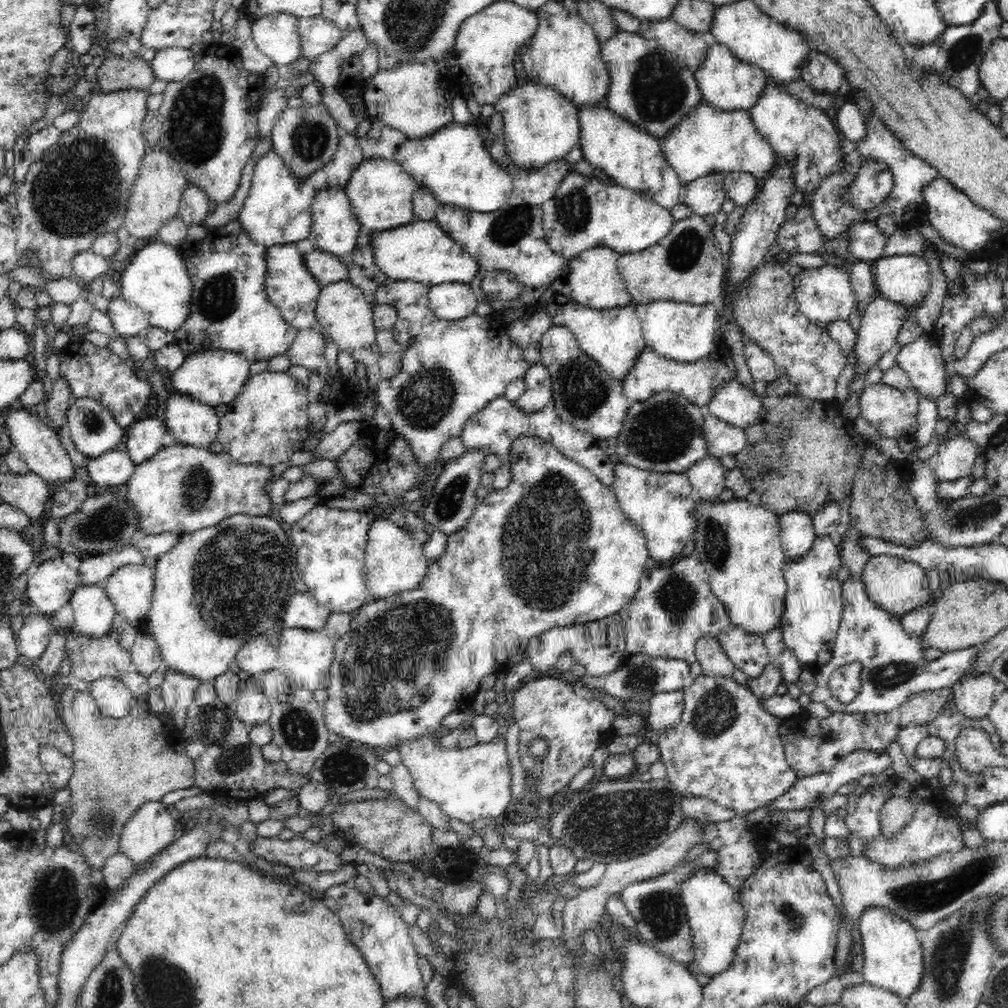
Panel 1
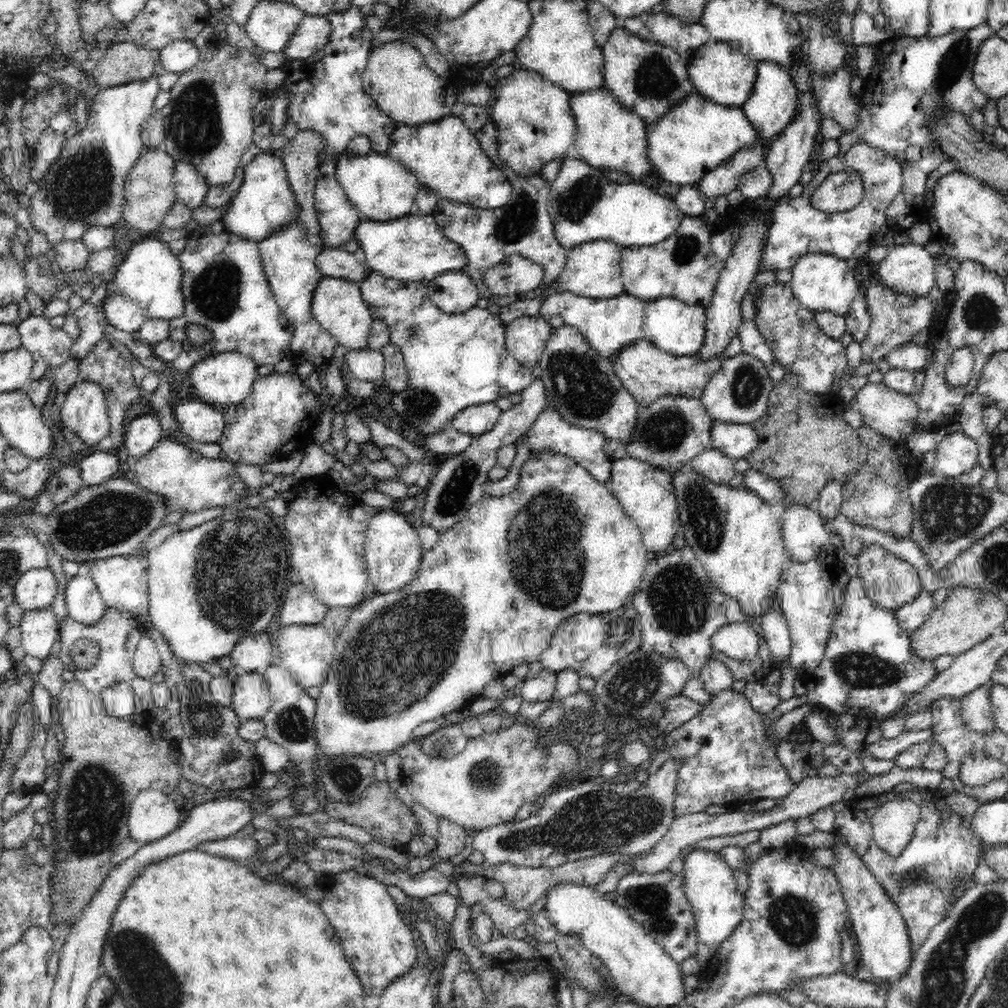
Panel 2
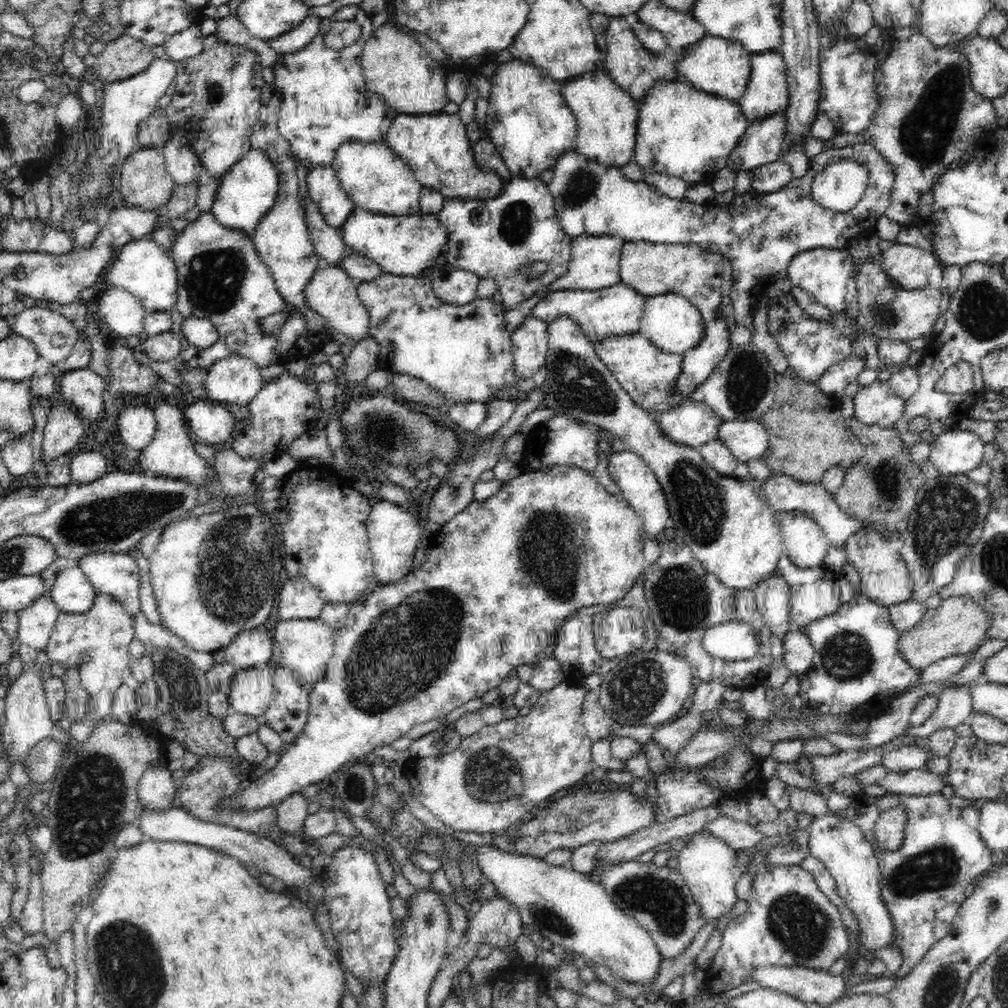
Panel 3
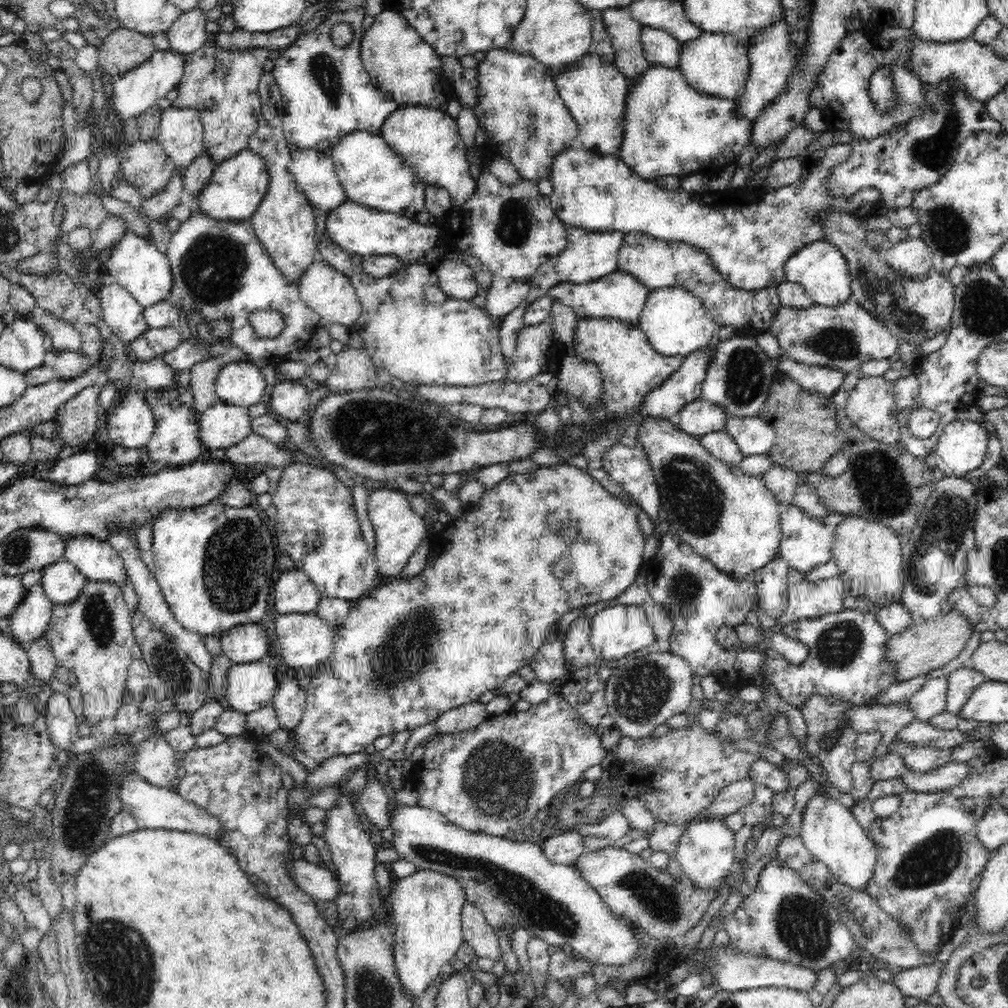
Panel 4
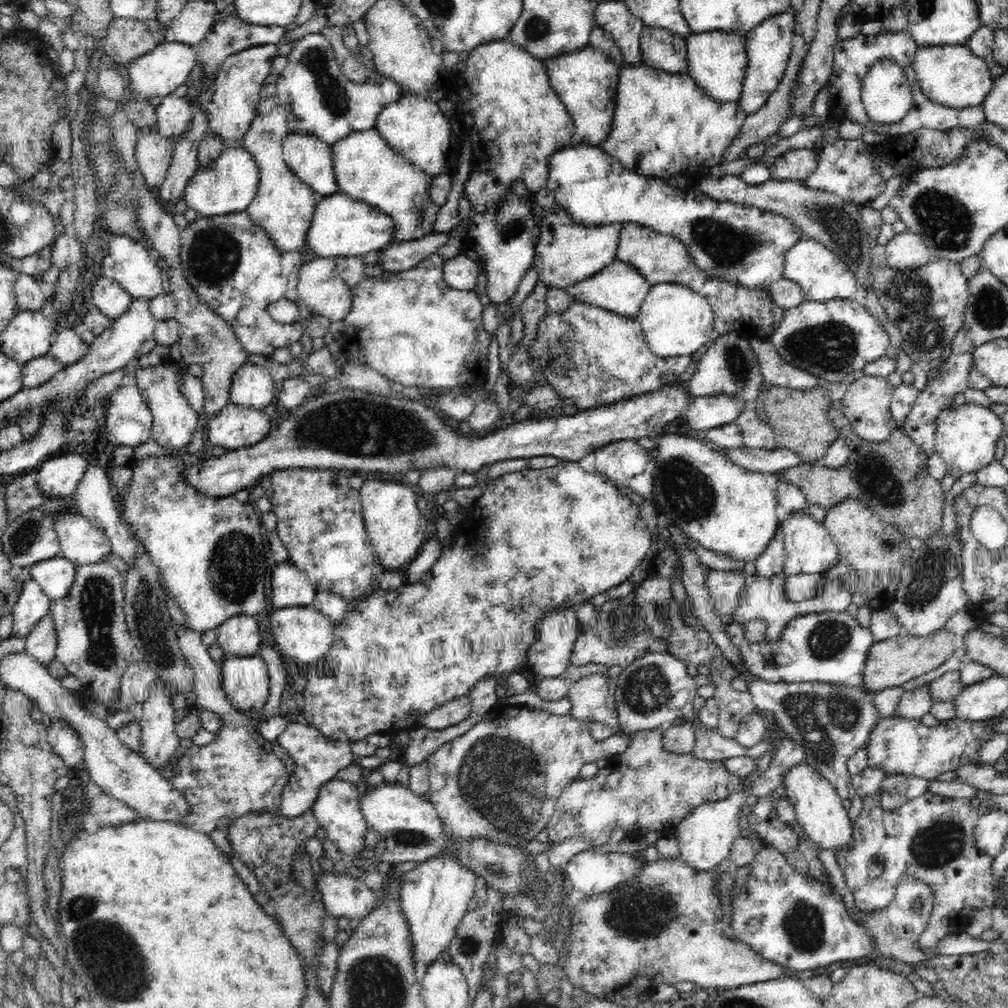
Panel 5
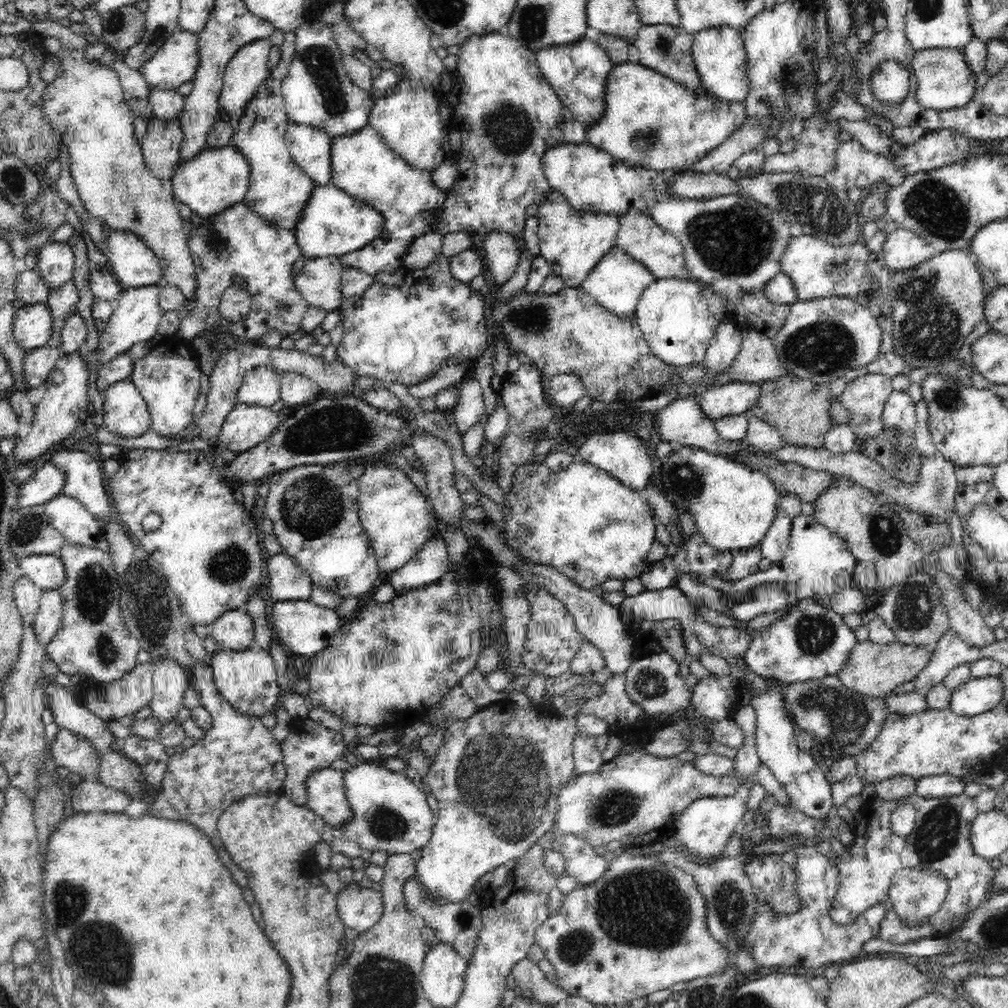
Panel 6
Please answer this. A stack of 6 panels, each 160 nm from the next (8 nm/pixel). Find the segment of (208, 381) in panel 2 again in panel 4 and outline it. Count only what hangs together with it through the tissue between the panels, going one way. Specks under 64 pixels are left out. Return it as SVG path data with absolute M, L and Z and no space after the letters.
M251 360L235 361L220 370L215 392L219 402L249 408L262 403L266 382L262 370Z

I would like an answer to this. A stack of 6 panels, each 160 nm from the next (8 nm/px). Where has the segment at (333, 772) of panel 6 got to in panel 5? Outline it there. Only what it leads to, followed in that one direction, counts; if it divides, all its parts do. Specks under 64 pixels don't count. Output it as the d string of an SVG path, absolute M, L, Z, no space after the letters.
M338 778L329 780L320 785L316 802L311 808L319 825L327 833L327 838L334 842L343 858L348 856L351 860L358 860L360 853L366 850L365 836L368 826L359 807L359 793L360 787L355 783Z

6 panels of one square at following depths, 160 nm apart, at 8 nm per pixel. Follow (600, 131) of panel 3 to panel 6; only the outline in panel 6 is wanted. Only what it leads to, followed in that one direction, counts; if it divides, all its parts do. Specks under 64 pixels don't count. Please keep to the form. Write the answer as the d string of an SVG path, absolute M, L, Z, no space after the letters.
M586 35L572 44L556 45L538 49L535 53L539 62L539 71L545 81L556 91L574 117L588 128L598 117L602 116L605 100L605 80L609 70L614 66L607 52L599 46L594 35Z

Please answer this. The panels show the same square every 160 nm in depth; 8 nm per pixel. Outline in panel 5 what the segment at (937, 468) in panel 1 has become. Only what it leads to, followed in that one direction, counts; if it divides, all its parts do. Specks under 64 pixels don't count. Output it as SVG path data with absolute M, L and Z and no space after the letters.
M978 404L942 408L936 420L935 452L944 459L947 472L955 479L966 472L976 472L994 460L996 444L1003 436L1004 422L997 412Z

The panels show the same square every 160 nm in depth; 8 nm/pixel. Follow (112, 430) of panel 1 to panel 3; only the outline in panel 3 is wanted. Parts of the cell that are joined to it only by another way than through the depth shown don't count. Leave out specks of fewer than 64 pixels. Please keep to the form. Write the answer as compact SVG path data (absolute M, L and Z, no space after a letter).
M88 368L65 372L61 382L62 401L77 408L79 416L85 420L85 426L96 426L105 418L103 393L107 384L98 373Z

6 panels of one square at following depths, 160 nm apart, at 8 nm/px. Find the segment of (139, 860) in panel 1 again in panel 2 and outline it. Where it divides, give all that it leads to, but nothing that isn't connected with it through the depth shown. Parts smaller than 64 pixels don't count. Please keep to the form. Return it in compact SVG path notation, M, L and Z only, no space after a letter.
M154 789L141 790L128 814L129 836L137 844L152 844L180 826L180 812L173 795Z

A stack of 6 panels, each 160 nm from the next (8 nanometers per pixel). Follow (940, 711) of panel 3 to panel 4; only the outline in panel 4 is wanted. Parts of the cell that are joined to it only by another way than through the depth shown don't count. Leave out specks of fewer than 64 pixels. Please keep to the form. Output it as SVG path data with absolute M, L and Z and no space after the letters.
M960 667L949 674L946 711L957 715L962 705L970 698L971 692L974 692L979 684L986 681L984 675L972 667Z

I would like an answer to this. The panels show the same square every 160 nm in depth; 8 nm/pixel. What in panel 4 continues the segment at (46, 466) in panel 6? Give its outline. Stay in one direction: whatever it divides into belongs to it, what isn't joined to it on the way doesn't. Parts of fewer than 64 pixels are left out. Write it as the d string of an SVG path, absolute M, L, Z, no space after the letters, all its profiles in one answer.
M92 452L74 453L67 458L58 459L49 468L49 481L64 486L80 484L94 478L96 468L96 456Z

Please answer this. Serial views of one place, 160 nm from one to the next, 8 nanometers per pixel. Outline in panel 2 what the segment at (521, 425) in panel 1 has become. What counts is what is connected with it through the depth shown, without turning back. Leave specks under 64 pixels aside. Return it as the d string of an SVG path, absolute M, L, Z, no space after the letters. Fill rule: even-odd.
M496 403L470 406L457 412L457 416L454 416L454 420L452 420L452 425L468 440L473 439L492 430L502 414L501 412L502 410L496 407ZM553 408L544 409L538 419L532 424L532 427L516 442L516 456L513 463L508 468L508 474L500 480L493 481L490 486L484 490L485 494L490 497L500 497L511 494L516 489L516 484L520 480L520 472L524 462L528 460L532 454L538 454L542 450L551 450L556 454L563 454L574 459L582 468L585 468L598 482L608 484L611 477L611 468L613 465L613 457L604 453L602 447L606 438L596 430L579 428L570 422L567 422Z

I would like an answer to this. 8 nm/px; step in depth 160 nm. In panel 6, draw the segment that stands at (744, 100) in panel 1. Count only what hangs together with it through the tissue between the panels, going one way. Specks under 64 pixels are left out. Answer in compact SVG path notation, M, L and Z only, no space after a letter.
M722 25L697 32L693 35L692 56L703 84L703 91L718 100L744 102L744 98L748 96L750 81L746 76L747 52L739 29Z

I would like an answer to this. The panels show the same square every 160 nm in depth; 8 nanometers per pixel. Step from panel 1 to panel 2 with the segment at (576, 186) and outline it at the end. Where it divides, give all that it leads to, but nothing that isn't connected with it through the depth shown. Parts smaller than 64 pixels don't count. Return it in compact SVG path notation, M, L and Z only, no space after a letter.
M566 157L566 160L562 161L557 177L550 183L548 212L554 220L554 236L568 251L579 244L595 240L610 240L623 248L658 244L674 234L681 223L688 219L678 210L673 200L660 196L654 189L635 182L619 184L611 181L599 169L581 159Z

